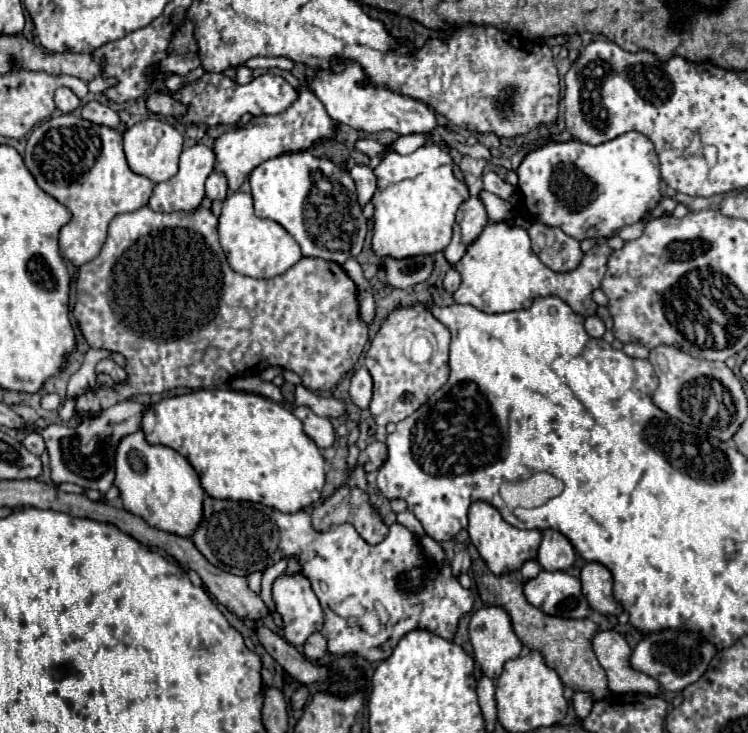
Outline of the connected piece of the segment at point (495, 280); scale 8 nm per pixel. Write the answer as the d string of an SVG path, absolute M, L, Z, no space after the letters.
M488 222L482 234L466 246L466 252L460 262L454 264L454 268L462 276L462 284L452 296L456 304L470 304L488 314L526 310L532 306L534 298L558 296L576 314L584 318L594 316L596 302L592 300L592 290L600 288L610 252L612 248L608 248L606 242L598 242L590 252L584 254L582 264L576 270L556 274L548 266L544 266L534 254L534 250L530 248L528 232L522 226L510 226L506 222Z

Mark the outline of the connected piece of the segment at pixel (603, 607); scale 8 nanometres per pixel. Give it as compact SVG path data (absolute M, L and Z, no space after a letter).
M588 562L580 572L582 594L588 606L600 614L622 614L622 606L612 598L612 574L598 562Z

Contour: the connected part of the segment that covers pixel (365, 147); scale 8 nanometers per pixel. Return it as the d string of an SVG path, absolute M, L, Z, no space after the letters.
M359 138L356 140L356 150L360 150L360 152L364 153L370 158L376 158L380 151L384 150L384 145L379 144L374 140L368 138Z

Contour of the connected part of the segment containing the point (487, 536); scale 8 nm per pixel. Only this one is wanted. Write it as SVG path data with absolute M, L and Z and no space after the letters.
M474 502L468 510L468 534L470 542L476 546L480 552L482 560L494 574L504 574L504 570L520 570L520 566L526 560L536 558L538 546L542 542L542 532L540 530L520 530L510 526L500 512L490 506L488 502Z

